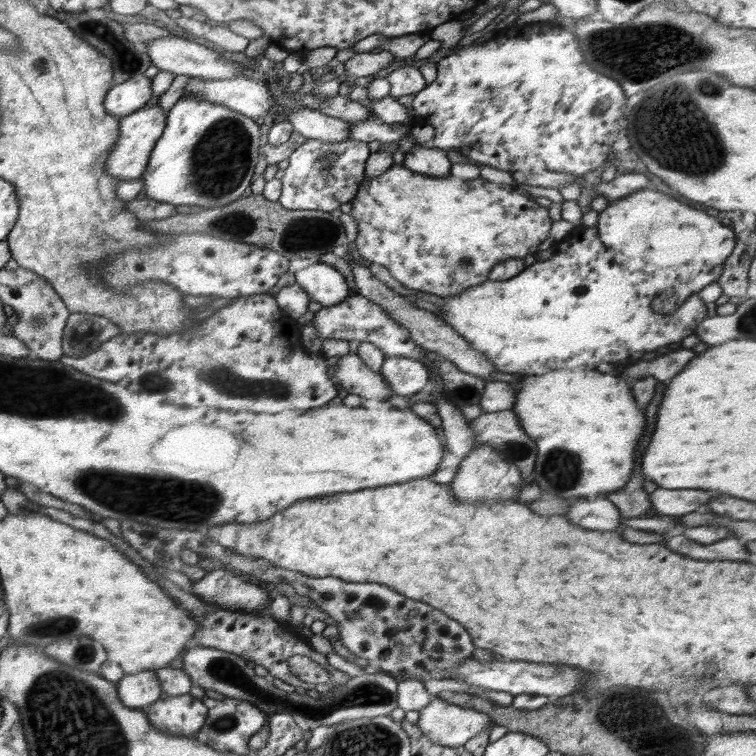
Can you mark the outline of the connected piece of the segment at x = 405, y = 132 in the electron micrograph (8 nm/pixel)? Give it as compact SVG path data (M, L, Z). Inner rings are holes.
M371 113L369 120L362 123L350 123L350 138L362 142L372 142L378 140L380 143L399 142L404 138L412 138L410 128L404 124L386 124L381 119L376 118L375 113Z

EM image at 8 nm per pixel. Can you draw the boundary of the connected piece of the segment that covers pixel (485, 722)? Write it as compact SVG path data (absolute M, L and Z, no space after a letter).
M433 698L426 708L419 711L417 725L434 744L458 747L464 746L476 734L492 730L495 722L482 709L468 709L442 698Z

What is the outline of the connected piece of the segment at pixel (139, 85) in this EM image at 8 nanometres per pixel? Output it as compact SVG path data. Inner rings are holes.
M137 73L108 90L103 105L106 112L122 118L148 105L150 98L152 79Z

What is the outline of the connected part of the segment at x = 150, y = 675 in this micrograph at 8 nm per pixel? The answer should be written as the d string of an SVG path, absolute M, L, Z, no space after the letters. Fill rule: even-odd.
M144 670L138 674L125 673L117 682L117 693L124 706L134 709L160 699L162 687L153 670Z

